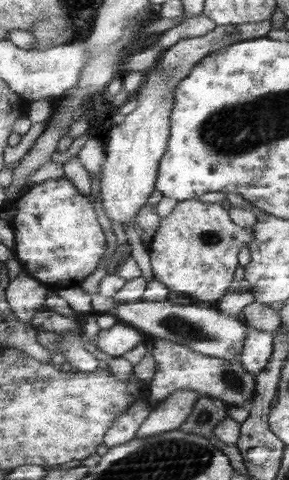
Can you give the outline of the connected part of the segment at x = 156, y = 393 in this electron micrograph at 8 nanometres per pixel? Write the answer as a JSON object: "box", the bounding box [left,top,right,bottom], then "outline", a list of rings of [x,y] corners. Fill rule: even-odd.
{"box":[151,338,257,407],"outline":[[[159,338],[153,340],[153,356],[156,370],[151,387],[151,404],[158,407],[179,390],[195,390],[202,396],[209,395],[225,400],[230,406],[251,404],[257,393],[257,380],[241,359],[225,359],[213,357],[194,350],[184,343],[172,339]]]}

